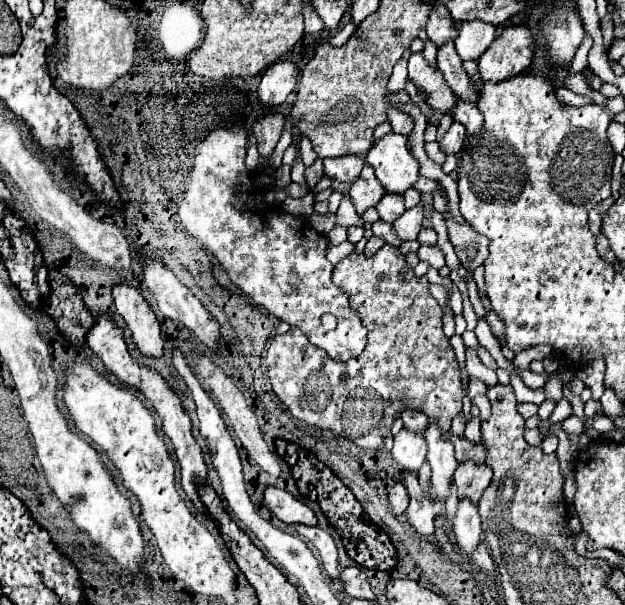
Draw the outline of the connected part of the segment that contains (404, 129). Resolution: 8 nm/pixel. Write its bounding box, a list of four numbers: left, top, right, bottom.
[387,108,414,135]

